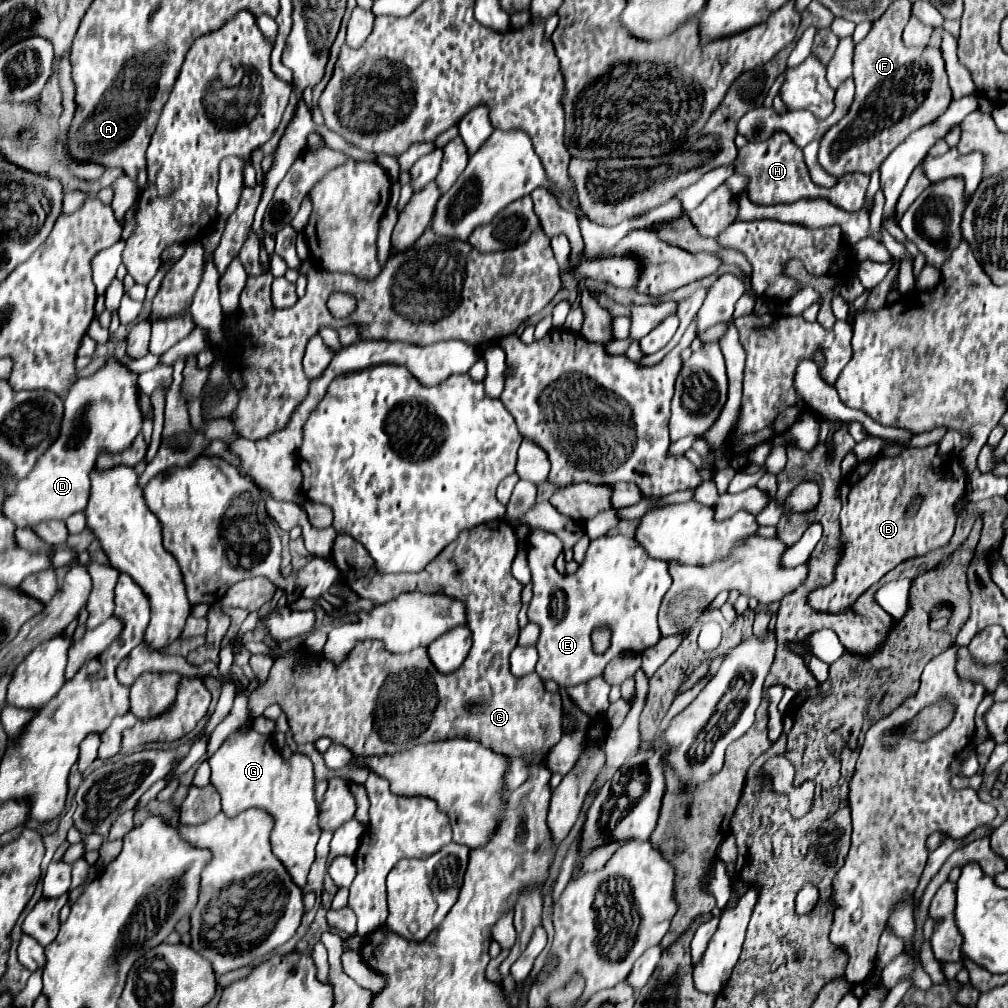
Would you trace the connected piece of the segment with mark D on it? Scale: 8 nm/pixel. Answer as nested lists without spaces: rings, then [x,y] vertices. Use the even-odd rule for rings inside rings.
[[[108,358],[106,366],[88,378],[80,378],[64,398],[64,418],[60,422],[60,434],[56,442],[38,458],[32,474],[26,480],[20,480],[16,490],[6,496],[2,514],[8,516],[16,526],[32,528],[42,520],[66,520],[74,512],[84,512],[90,496],[90,472],[98,460],[98,454],[118,454],[126,450],[138,432],[142,430],[142,410],[138,406],[138,388],[136,388],[136,374],[128,372],[116,358]]]

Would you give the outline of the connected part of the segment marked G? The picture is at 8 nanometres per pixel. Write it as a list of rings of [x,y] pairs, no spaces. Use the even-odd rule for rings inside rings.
[[[250,730],[248,734],[230,734],[218,752],[210,756],[208,764],[212,768],[210,784],[218,790],[222,812],[226,816],[236,816],[248,808],[260,808],[272,814],[272,852],[290,872],[292,880],[304,888],[316,854],[314,848],[322,832],[318,826],[318,804],[314,798],[314,772],[310,758],[292,754],[290,760],[284,760],[268,736]]]

